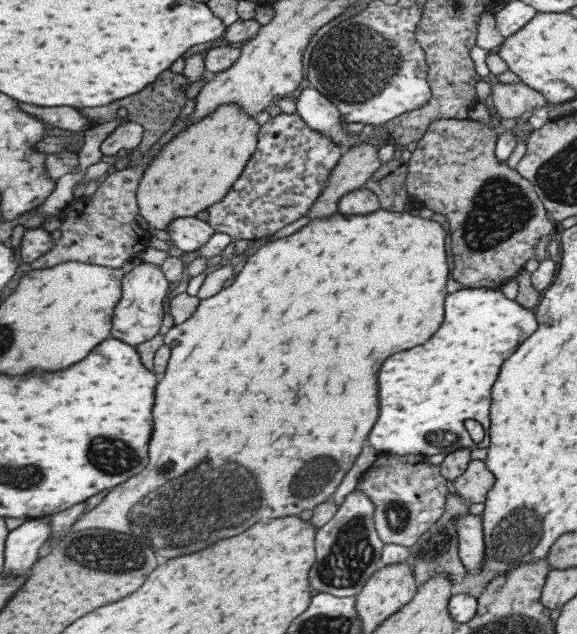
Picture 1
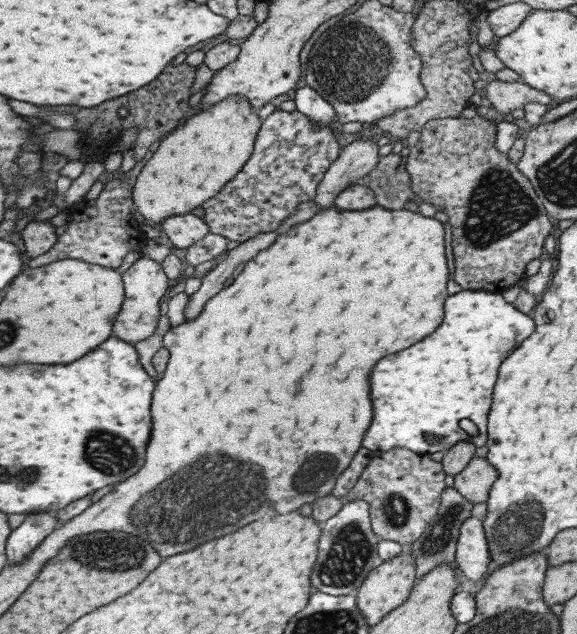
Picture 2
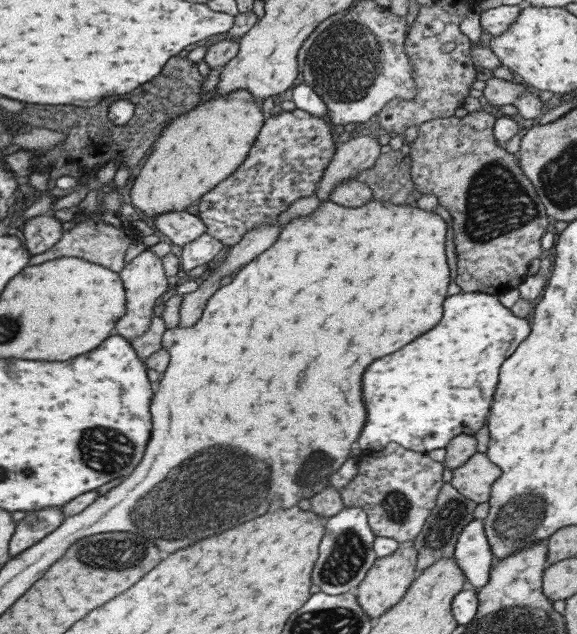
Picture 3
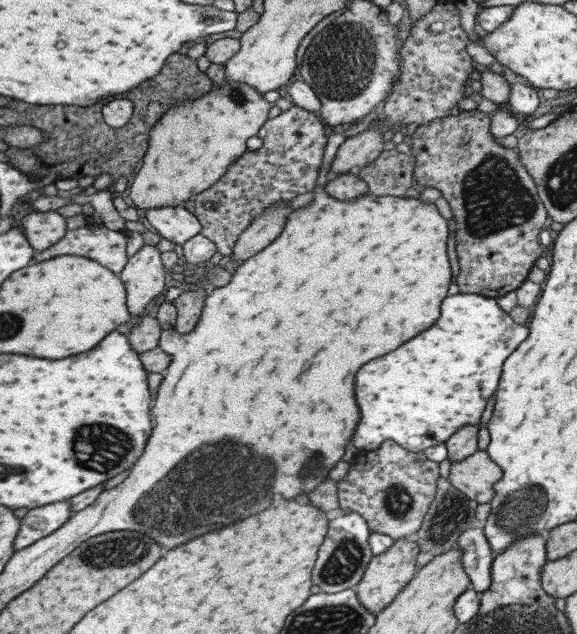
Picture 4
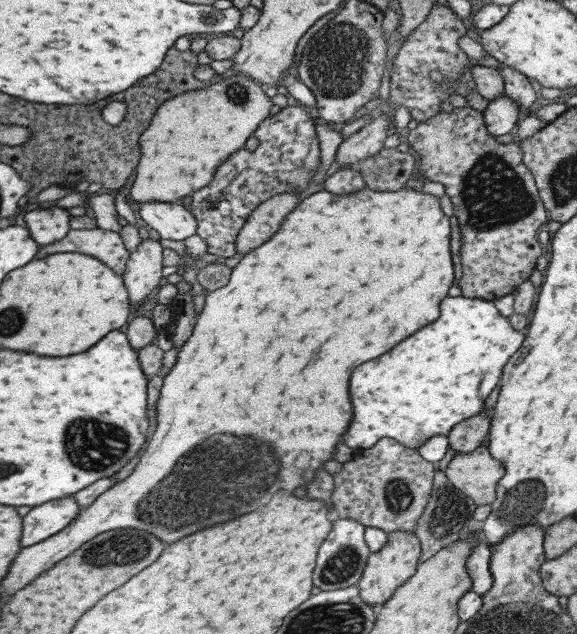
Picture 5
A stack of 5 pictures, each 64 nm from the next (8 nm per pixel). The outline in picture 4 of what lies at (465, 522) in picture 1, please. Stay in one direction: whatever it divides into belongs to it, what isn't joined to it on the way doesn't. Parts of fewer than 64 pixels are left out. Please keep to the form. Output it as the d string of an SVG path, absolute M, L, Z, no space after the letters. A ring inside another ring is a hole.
M475 526L465 530L457 540L458 549L462 549L462 568L478 594L485 593L491 584L491 566L495 553L483 533L482 527Z

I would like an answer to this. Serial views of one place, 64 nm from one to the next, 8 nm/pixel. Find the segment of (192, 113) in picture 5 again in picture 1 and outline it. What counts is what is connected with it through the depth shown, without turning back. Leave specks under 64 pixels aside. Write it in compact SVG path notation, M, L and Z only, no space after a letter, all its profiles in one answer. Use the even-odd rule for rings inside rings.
M224 104L210 116L204 116L202 120L188 125L164 144L160 154L144 169L137 188L137 205L142 217L151 227L166 231L174 220L196 217L198 212L207 210L208 207L222 200L256 151L259 130L257 120L248 116L236 104Z

